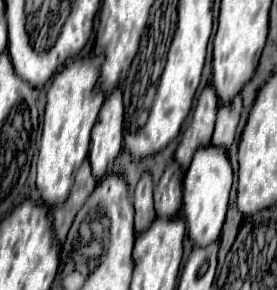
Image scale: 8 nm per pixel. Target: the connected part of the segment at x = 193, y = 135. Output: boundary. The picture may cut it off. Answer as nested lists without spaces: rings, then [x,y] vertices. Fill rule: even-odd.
[[[207,85],[201,91],[199,99],[197,99],[193,119],[191,119],[189,127],[185,129],[185,133],[181,137],[181,143],[175,151],[175,161],[177,161],[183,175],[191,165],[193,153],[201,147],[211,145],[215,119],[217,119],[217,109],[219,109],[219,97],[215,95],[215,89],[211,85]]]

